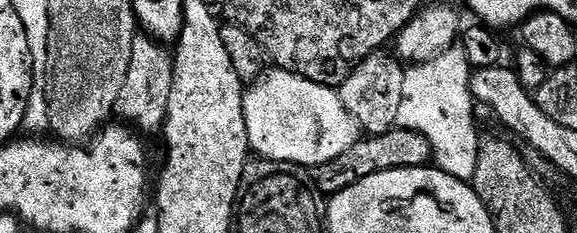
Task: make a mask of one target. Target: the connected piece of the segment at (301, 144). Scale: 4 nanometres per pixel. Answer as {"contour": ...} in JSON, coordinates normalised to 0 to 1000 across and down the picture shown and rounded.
{"contour":[[[463,300],[423,391],[425,532],[437,657],[458,687],[518,704],[542,730],[551,704],[598,661],[626,597],[622,532],[598,472],[586,391],[506,309]]]}

